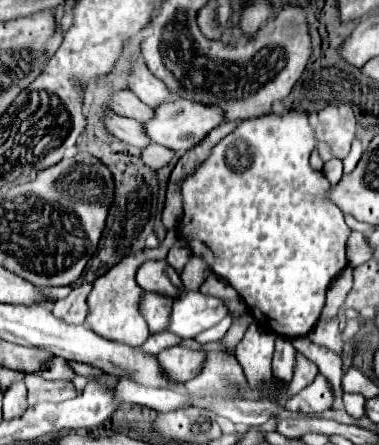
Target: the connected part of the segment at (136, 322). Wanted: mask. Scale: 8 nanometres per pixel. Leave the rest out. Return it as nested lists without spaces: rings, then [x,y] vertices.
[[[170,230],[158,248],[132,252],[126,258],[122,258],[116,266],[112,266],[102,278],[94,280],[94,288],[88,296],[90,314],[86,318],[86,324],[96,334],[100,334],[108,340],[116,340],[116,342],[124,342],[124,344],[132,344],[132,346],[142,346],[148,340],[148,336],[150,336],[148,324],[144,320],[144,316],[140,316],[140,296],[144,296],[144,290],[140,290],[140,286],[136,284],[136,270],[140,268],[140,264],[144,264],[144,260],[164,260],[176,240],[178,240],[178,232]]]

